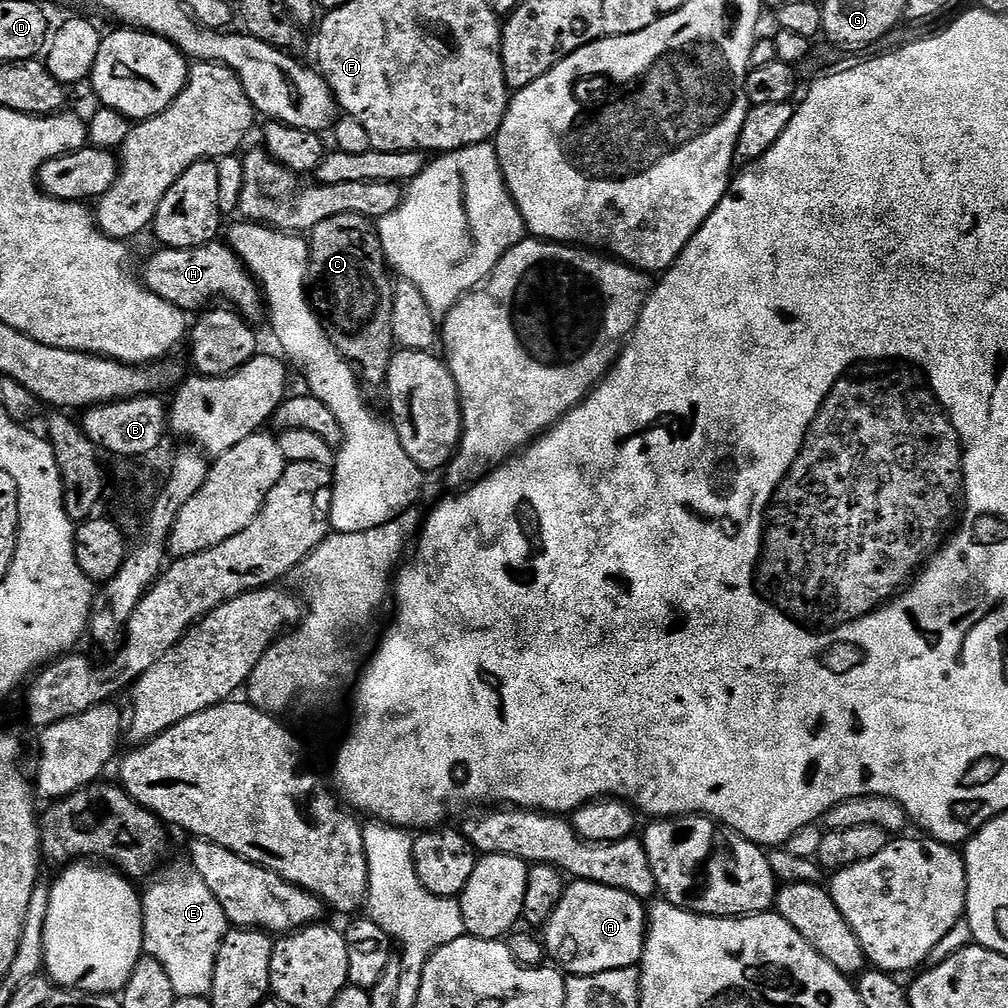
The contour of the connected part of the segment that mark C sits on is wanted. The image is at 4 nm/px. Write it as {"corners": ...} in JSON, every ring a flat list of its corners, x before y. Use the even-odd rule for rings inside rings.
{"corners":[[338,214,312,228,308,245,307,287,320,324,342,358,356,369,357,376,365,385,383,385,394,355,394,280,380,245,379,231,369,217]]}

